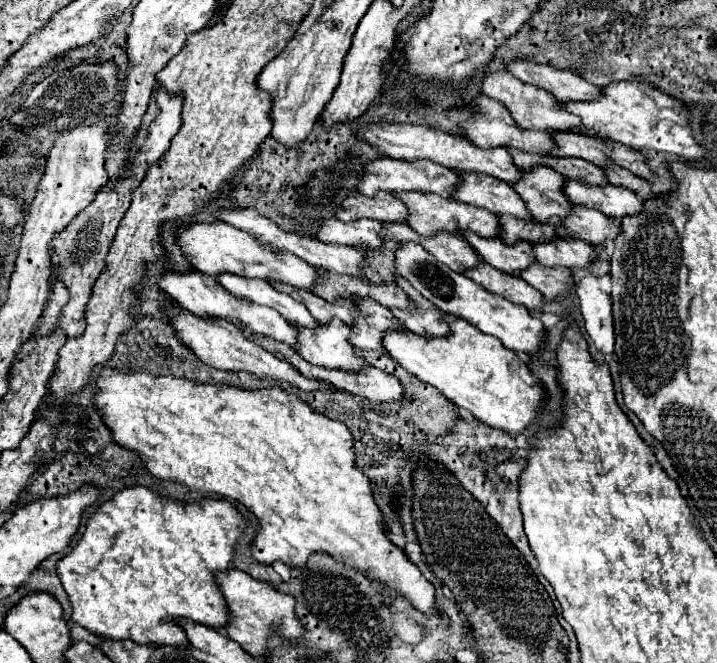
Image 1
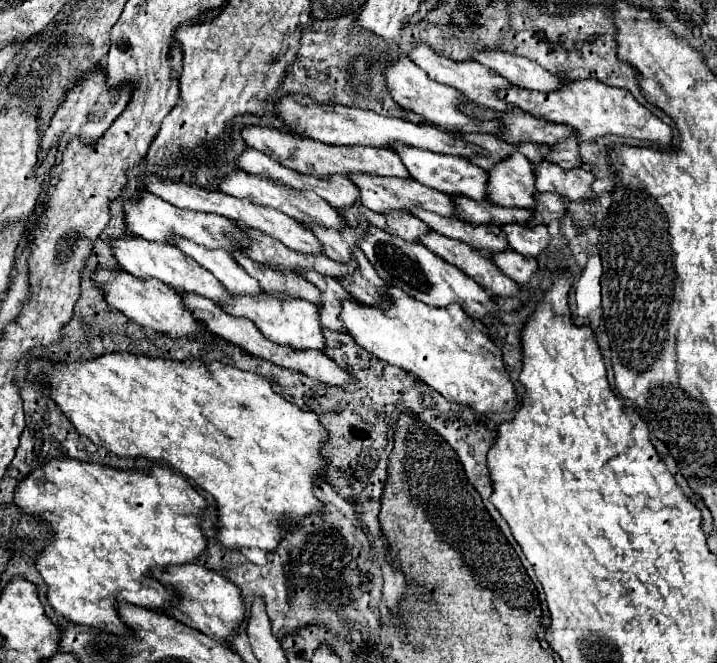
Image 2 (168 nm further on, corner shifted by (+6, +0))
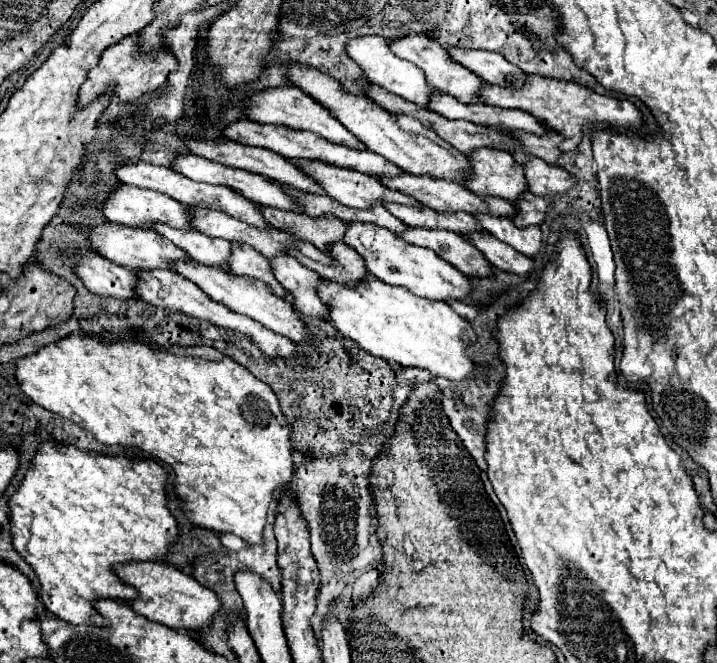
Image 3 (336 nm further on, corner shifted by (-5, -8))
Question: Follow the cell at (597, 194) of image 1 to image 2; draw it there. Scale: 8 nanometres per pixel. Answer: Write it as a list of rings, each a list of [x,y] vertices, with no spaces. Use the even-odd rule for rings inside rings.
[[[541,162],[541,164],[535,164],[533,170],[535,170],[535,188],[537,188],[537,192],[563,194],[569,200],[585,200],[585,198],[595,194],[591,190],[591,184],[593,184],[595,178],[585,168],[563,170],[557,164]]]

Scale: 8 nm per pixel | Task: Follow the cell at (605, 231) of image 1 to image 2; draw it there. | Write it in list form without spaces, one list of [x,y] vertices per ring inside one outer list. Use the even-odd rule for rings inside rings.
[[[537,192],[537,208],[533,208],[533,220],[539,224],[549,224],[551,220],[561,220],[565,214],[565,204],[559,200],[557,194]]]

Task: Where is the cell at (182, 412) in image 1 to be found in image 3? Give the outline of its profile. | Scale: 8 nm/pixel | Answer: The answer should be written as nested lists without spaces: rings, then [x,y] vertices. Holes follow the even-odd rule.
[[[82,332],[70,334],[68,338],[44,346],[38,354],[26,356],[16,360],[16,380],[26,396],[30,396],[38,406],[56,412],[68,420],[72,420],[76,426],[88,430],[94,434],[94,438],[106,446],[130,446],[144,450],[162,462],[170,464],[176,472],[176,490],[186,500],[190,520],[198,526],[204,526],[206,530],[212,530],[216,534],[234,534],[242,538],[246,544],[262,544],[264,542],[264,524],[266,524],[266,512],[272,502],[272,494],[278,488],[286,488],[292,482],[294,476],[294,462],[292,462],[292,440],[290,440],[290,424],[288,418],[280,410],[278,396],[272,392],[272,388],[264,382],[260,382],[256,376],[252,376],[244,366],[236,364],[222,352],[210,346],[190,346],[190,348],[150,348],[148,344],[140,340],[128,340],[128,342],[112,342],[102,344],[98,336],[86,336]]]

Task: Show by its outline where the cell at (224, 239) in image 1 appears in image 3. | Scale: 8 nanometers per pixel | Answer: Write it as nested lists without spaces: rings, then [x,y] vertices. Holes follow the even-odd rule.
[[[120,184],[106,200],[106,204],[102,206],[104,210],[104,216],[114,222],[114,224],[124,224],[128,228],[144,228],[144,230],[150,230],[154,228],[154,224],[166,224],[166,226],[174,226],[174,228],[180,228],[180,230],[194,230],[192,226],[192,214],[190,210],[160,194],[160,192],[152,192],[152,190],[142,190],[142,188],[134,188],[134,186],[128,186],[128,184]]]

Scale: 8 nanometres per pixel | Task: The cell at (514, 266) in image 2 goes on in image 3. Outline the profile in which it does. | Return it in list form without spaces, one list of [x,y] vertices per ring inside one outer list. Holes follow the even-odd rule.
[[[472,236],[472,244],[486,256],[486,260],[504,270],[504,272],[512,272],[512,274],[526,274],[532,270],[534,262],[528,256],[522,256],[520,252],[516,252],[512,246],[504,244],[502,240],[494,238],[494,236]]]

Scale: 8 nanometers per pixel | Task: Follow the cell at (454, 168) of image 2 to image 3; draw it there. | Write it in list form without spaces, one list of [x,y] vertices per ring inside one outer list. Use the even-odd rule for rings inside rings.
[[[292,64],[288,70],[288,78],[292,78],[294,86],[302,88],[312,96],[314,100],[320,100],[326,108],[332,108],[340,120],[344,120],[344,126],[364,140],[366,148],[384,156],[386,160],[392,160],[392,164],[398,164],[404,168],[404,172],[410,172],[414,176],[432,176],[440,180],[450,180],[456,184],[466,184],[472,178],[472,164],[470,160],[460,154],[456,148],[452,148],[448,142],[434,136],[432,130],[422,126],[412,116],[394,116],[388,114],[384,108],[380,108],[376,102],[364,98],[364,96],[352,96],[336,84],[330,76],[324,76],[322,72],[316,72],[314,68],[300,68],[300,64]]]

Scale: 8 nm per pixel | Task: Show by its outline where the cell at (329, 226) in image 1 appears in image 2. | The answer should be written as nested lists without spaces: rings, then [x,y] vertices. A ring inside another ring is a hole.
[[[237,170],[231,174],[225,174],[223,180],[217,184],[221,192],[237,196],[237,198],[253,198],[257,204],[265,204],[271,208],[277,208],[279,212],[285,212],[287,216],[293,216],[297,222],[303,224],[319,224],[319,226],[327,226],[327,228],[343,228],[345,222],[343,218],[337,214],[337,210],[329,204],[325,204],[325,200],[321,200],[315,192],[301,192],[295,188],[281,188],[281,184],[273,184],[273,180],[269,180],[267,176],[253,176],[249,172]]]

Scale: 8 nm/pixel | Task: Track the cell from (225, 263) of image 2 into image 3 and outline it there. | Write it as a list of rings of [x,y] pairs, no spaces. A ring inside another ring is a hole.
[[[156,224],[154,230],[160,232],[164,238],[172,240],[176,246],[184,248],[196,262],[200,262],[204,266],[216,266],[222,270],[230,270],[228,262],[230,262],[232,246],[228,240],[216,240],[210,236],[204,236],[198,230],[180,232],[180,230],[164,226],[164,224]]]

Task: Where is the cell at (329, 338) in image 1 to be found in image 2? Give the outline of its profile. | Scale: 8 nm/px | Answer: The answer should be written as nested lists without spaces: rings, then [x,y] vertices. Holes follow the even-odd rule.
[[[233,294],[233,304],[229,304],[229,308],[223,308],[225,312],[229,312],[231,316],[243,316],[249,318],[265,338],[277,342],[277,344],[287,344],[291,348],[297,350],[321,350],[325,344],[323,332],[321,332],[321,324],[319,324],[319,310],[315,304],[307,302],[307,300],[299,300],[299,298],[285,298],[283,296],[273,296],[267,294],[261,296],[261,300],[253,300],[253,296],[237,296]]]

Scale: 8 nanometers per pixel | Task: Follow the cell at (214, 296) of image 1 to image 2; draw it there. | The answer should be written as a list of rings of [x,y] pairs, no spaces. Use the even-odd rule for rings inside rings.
[[[117,236],[111,240],[111,252],[117,260],[117,264],[139,278],[157,278],[165,284],[169,284],[171,288],[177,290],[185,290],[185,292],[197,292],[213,302],[223,302],[229,300],[229,292],[221,286],[221,282],[211,274],[205,272],[205,268],[201,268],[193,258],[185,256],[177,246],[173,246],[171,242],[151,242],[151,240],[143,240],[141,236]]]

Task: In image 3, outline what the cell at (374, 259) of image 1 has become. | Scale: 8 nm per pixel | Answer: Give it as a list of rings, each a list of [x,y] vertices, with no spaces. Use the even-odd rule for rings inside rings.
[[[260,208],[268,220],[272,220],[272,226],[278,230],[288,232],[290,236],[314,244],[318,250],[328,252],[332,244],[342,242],[344,234],[348,230],[348,224],[344,220],[338,220],[330,214],[310,218],[300,216],[294,212],[276,212],[276,208]]]

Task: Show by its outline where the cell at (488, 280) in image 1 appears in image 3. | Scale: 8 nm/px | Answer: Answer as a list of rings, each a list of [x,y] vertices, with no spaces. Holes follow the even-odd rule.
[[[410,228],[408,232],[404,232],[404,240],[414,246],[434,250],[440,258],[444,258],[470,278],[492,276],[492,264],[484,258],[484,254],[468,238],[456,232]]]

